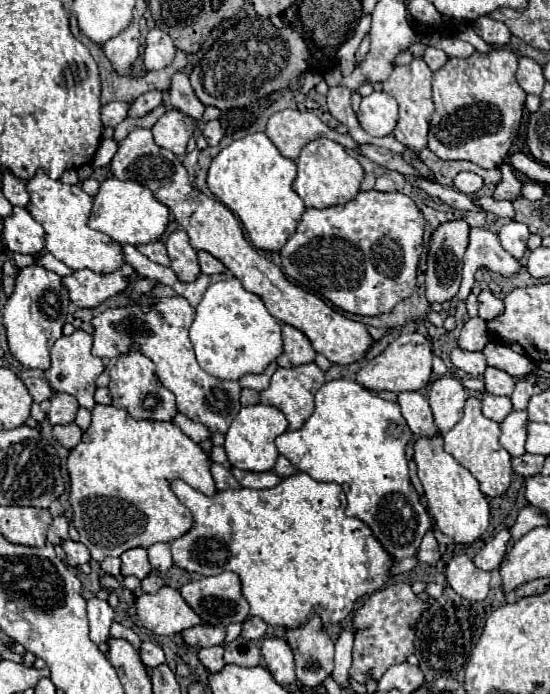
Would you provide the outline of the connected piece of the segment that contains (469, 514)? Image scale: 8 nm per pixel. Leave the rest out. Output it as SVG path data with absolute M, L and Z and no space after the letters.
M441 434L427 436L427 438L417 436L413 450L415 450L413 460L417 464L417 474L423 484L425 498L437 522L437 528L443 534L451 536L457 544L471 544L479 540L489 524L489 508L485 496L479 490L479 482L471 476L467 468L459 466L459 462L455 462L455 458L451 458L451 454L443 450Z

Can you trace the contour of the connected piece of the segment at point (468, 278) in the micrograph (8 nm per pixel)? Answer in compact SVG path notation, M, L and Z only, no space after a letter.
M471 228L469 246L465 252L465 266L463 266L463 280L457 292L459 300L465 300L475 284L475 272L479 268L491 268L501 276L513 276L519 272L521 264L503 250L495 232L487 228Z

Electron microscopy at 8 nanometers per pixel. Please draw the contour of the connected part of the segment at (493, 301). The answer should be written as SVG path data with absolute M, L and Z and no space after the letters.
M483 290L477 298L479 298L479 318L483 318L485 322L491 322L491 318L503 314L503 302L495 298L491 292Z

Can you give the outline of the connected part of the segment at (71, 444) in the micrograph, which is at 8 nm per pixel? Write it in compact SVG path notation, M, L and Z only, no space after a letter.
M67 424L67 426L53 426L53 438L61 442L65 448L75 448L81 438L81 430L77 424Z

